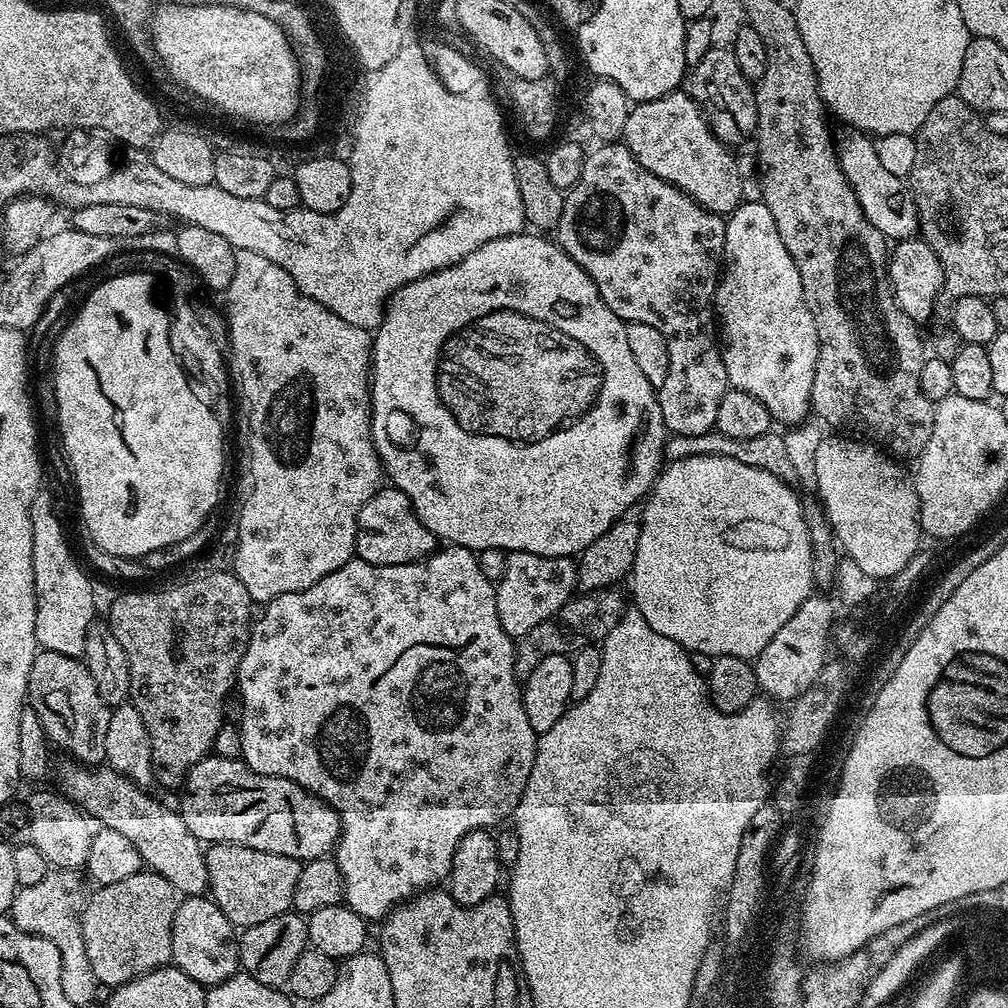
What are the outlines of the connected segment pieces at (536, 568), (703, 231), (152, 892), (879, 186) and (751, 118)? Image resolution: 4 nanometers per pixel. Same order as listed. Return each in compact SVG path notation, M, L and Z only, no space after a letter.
M509 552L504 558L504 569L494 584L496 605L498 606L498 622L502 622L502 630L513 638L525 636L538 622L546 622L567 600L572 599L578 588L578 564L570 556L543 556L529 552Z
M607 142L601 149L587 153L582 166L582 174L573 188L567 189L564 197L564 209L560 219L560 227L555 229L555 239L586 274L598 286L598 294L602 294L602 302L618 314L618 318L625 322L646 322L646 326L654 326L666 338L666 351L670 353L670 370L666 374L666 382L658 390L660 397L660 409L664 419L664 427L674 436L697 436L713 431L718 418L718 402L728 392L730 387L726 378L726 366L724 365L724 354L721 341L718 339L718 320L714 315L714 297L718 277L722 272L722 261L724 259L724 239L726 238L726 220L721 213L706 210L698 202L690 199L685 192L678 190L674 185L667 184L662 178L647 172L640 163L632 157L630 149L623 142Z
M141 870L138 874L130 874L130 878L122 878L122 882L101 884L89 895L88 904L80 921L82 922L82 938L86 942L86 958L90 958L90 967L94 969L97 981L101 985L119 986L129 984L153 972L156 968L165 967L172 958L172 931L174 930L174 914L178 903L178 893L162 874L151 870Z
M859 130L853 131L838 144L838 159L842 174L850 182L854 194L858 198L858 206L862 206L862 214L889 241L899 242L910 240L917 235L922 227L920 211L916 209L916 200L912 196L911 187L904 184L884 165L880 152L875 148L873 137Z
M714 46L706 54L706 58L702 58L702 62L691 65L690 71L686 76L686 91L688 97L694 101L704 111L704 116L708 120L710 130L722 143L728 145L729 148L739 149L739 144L744 144L753 139L756 135L756 94L754 91L753 81L746 78L746 74L742 74L742 69L738 66L737 60L734 58L731 47Z

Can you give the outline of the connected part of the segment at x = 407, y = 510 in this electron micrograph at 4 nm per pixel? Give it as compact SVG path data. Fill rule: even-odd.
M381 486L358 514L356 556L374 566L398 566L423 560L437 551L436 535L418 518L410 498L395 486Z

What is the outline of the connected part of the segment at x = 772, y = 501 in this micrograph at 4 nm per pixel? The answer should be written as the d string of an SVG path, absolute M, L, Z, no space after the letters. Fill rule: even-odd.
M691 456L690 458L682 458L681 460L673 460L665 463L660 469L660 475L656 478L656 483L652 485L651 492L648 493L642 504L640 513L640 533L638 534L638 550L634 558L634 566L630 573L630 581L632 580L632 596L630 592L630 600L634 603L635 611L640 613L642 619L650 625L654 630L658 630L658 634L666 634L666 638L670 638L674 642L678 642L690 654L693 652L701 652L710 657L733 656L734 658L742 658L743 660L755 661L757 656L762 654L762 650L766 650L766 646L770 642L770 638L774 638L774 634L778 634L778 630L782 630L782 626L786 626L786 622L790 622L790 618L794 618L794 614L798 610L798 606L802 606L802 602L806 602L808 597L813 595L814 585L812 583L812 543L810 542L810 534L806 522L802 518L802 506L800 505L801 497L796 496L797 489L788 485L778 478L774 478L774 474L770 474L766 470L762 470L758 466L745 466L742 462L734 462L734 458L729 456Z

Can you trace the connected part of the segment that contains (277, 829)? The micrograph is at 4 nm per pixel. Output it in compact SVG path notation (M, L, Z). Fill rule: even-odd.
M205 756L185 776L180 794L180 817L205 845L250 846L307 862L328 856L340 841L340 816L330 805L286 778L250 770L243 759Z

